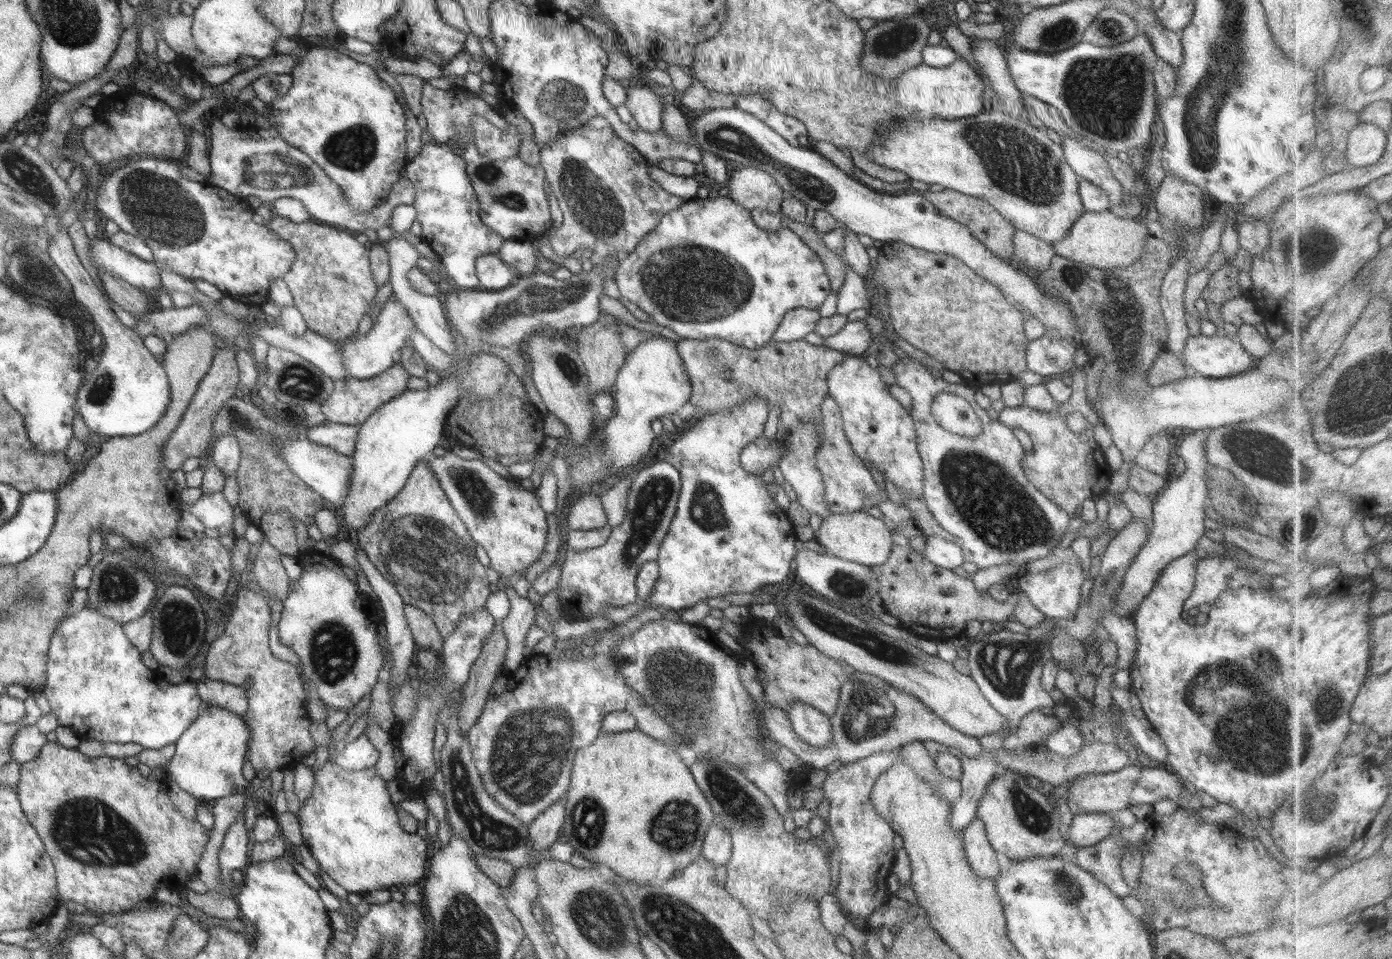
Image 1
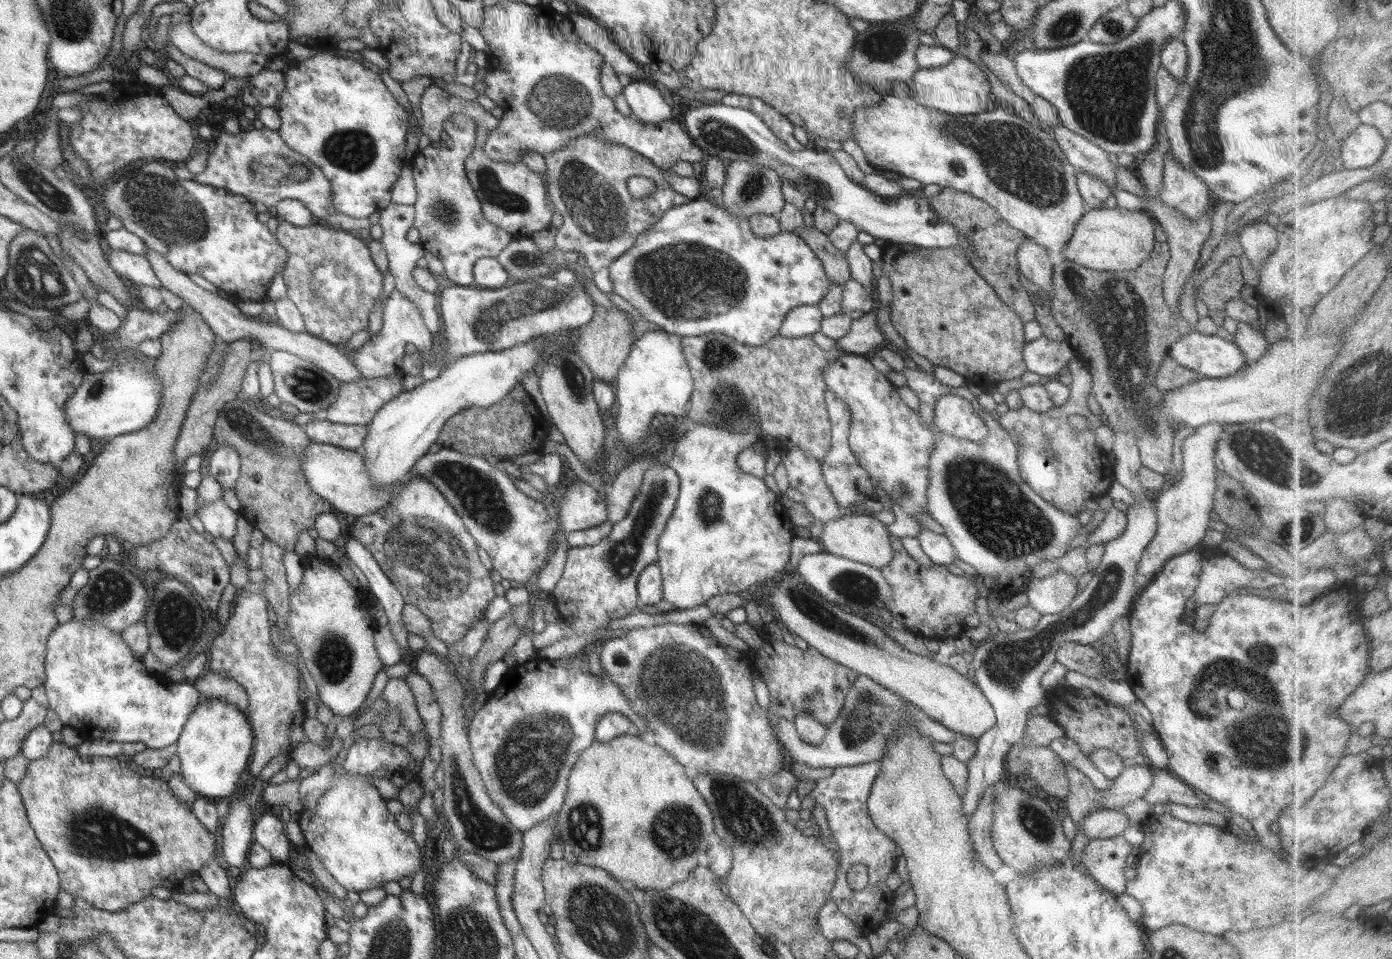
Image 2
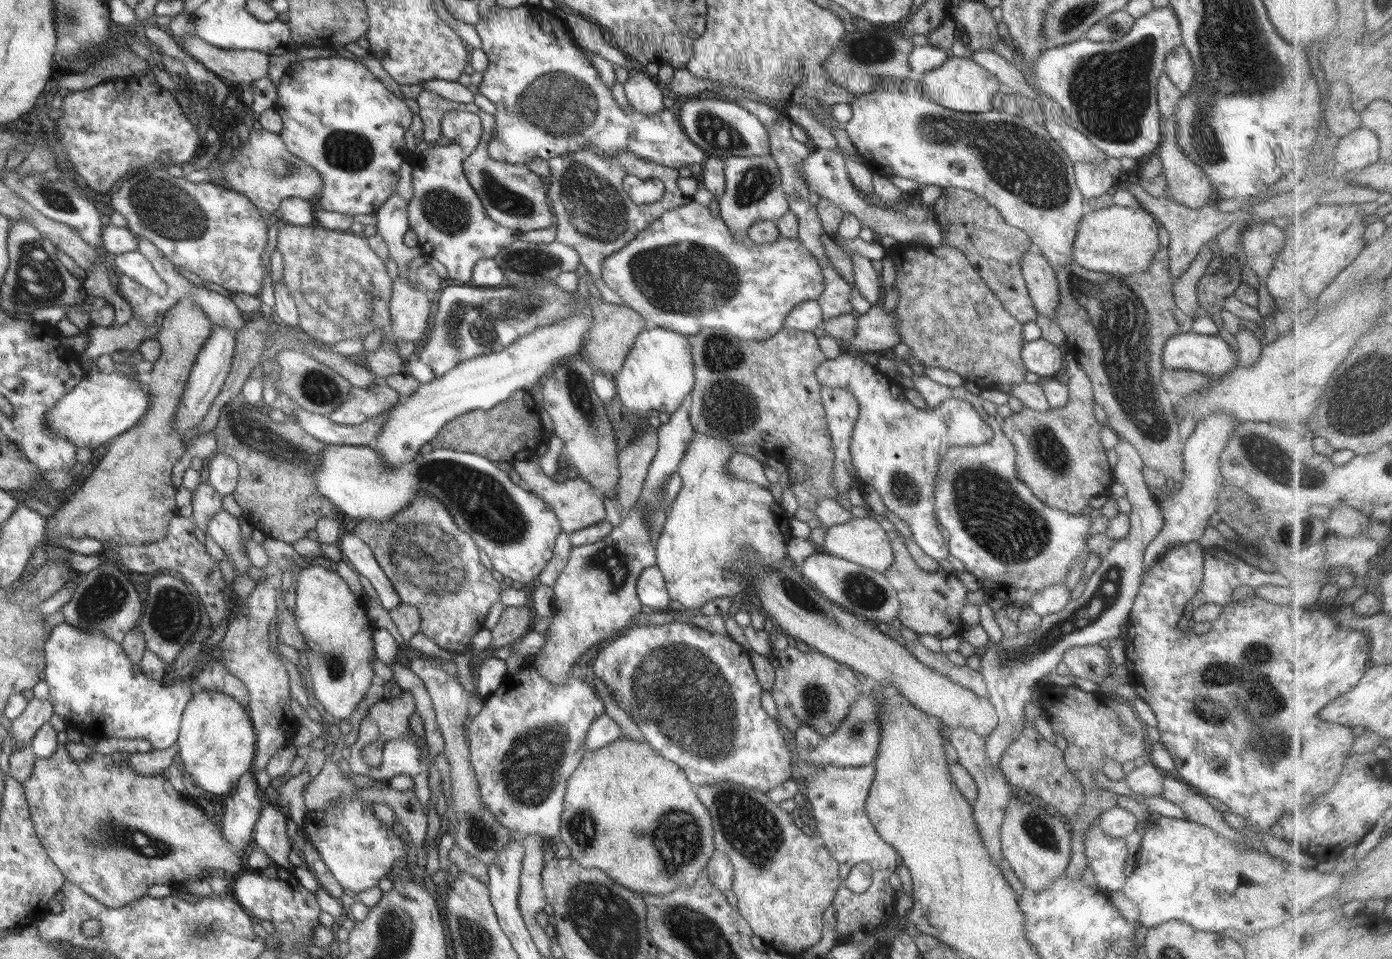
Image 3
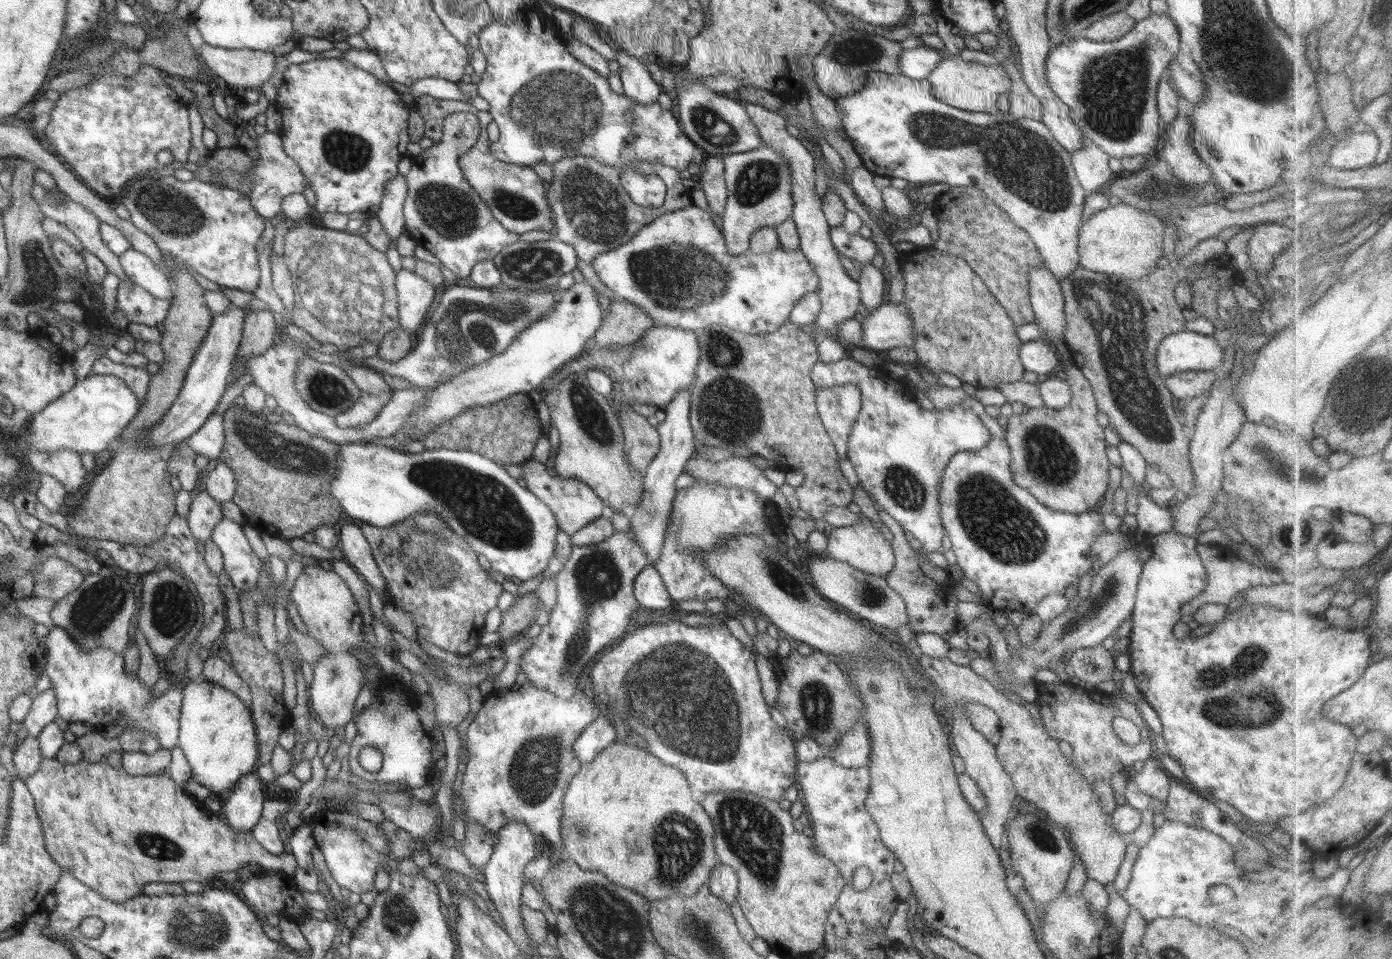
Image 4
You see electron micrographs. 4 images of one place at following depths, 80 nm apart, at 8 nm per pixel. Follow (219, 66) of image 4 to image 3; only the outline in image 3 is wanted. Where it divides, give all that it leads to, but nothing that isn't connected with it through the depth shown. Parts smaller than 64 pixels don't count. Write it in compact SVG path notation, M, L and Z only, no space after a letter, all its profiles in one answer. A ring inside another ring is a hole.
M191 34L176 38L180 46L208 70L218 74L221 80L234 82L247 88L251 82L268 76L270 55L257 50L226 50Z

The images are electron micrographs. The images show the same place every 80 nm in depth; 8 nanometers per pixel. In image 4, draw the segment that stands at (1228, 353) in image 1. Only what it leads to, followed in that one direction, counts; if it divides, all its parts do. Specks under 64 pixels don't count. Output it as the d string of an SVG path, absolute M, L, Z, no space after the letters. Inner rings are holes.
M1176 331L1165 336L1158 345L1155 363L1160 376L1170 376L1186 371L1218 371L1222 364L1222 356L1227 352L1216 342L1213 336L1204 336L1195 332Z

